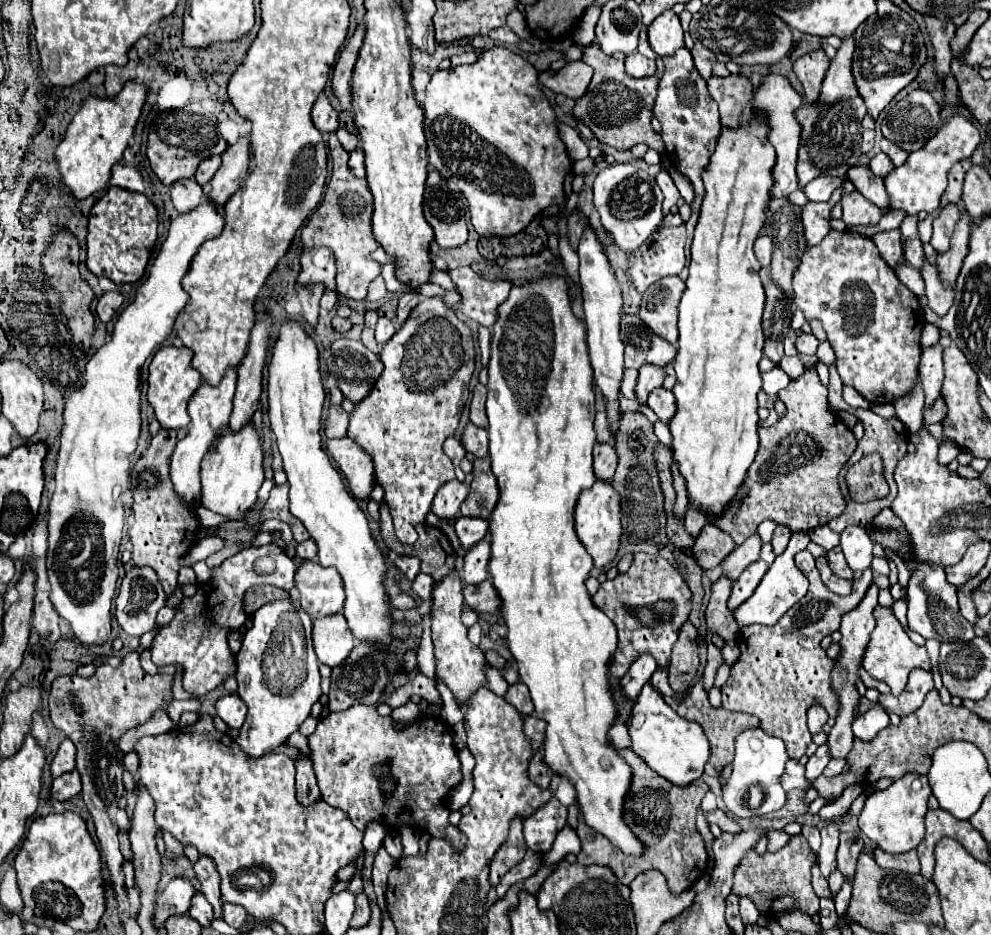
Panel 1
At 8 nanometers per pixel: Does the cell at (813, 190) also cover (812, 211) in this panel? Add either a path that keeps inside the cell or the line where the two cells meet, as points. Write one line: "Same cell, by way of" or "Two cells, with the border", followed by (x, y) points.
Two cells, with the border (809, 201), (826, 202), (827, 200), (829, 200), (829, 198), (831, 198), (831, 194), (837, 188), (841, 187)

